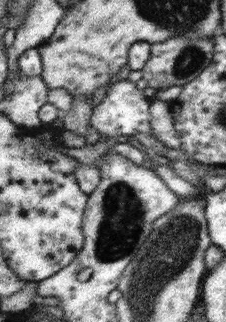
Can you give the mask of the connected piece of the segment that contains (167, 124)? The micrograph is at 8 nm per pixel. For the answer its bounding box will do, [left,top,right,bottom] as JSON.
[149,97,185,153]

